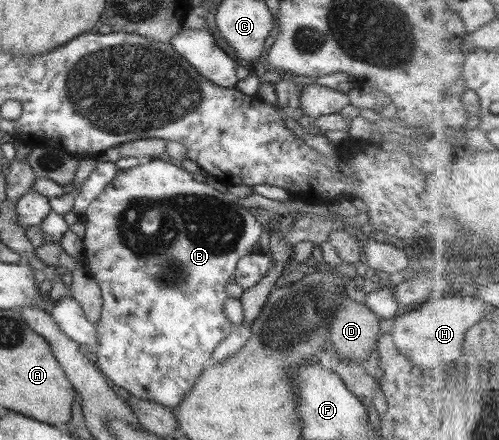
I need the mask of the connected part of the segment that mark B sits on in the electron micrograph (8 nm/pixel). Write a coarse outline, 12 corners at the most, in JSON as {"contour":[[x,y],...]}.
{"contour":[[159,158],[79,218],[95,365],[173,412],[261,225]]}

